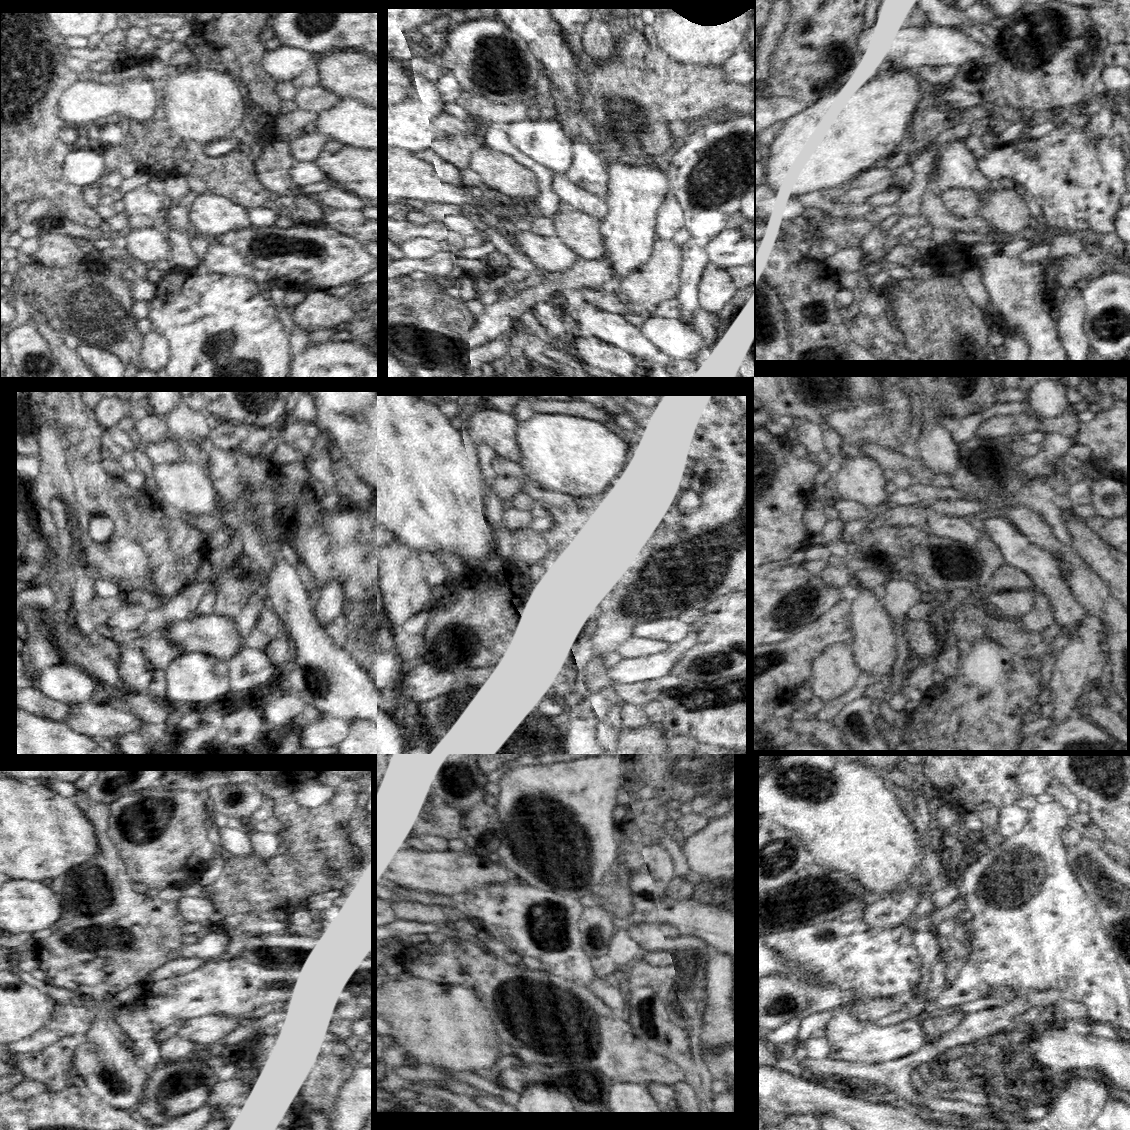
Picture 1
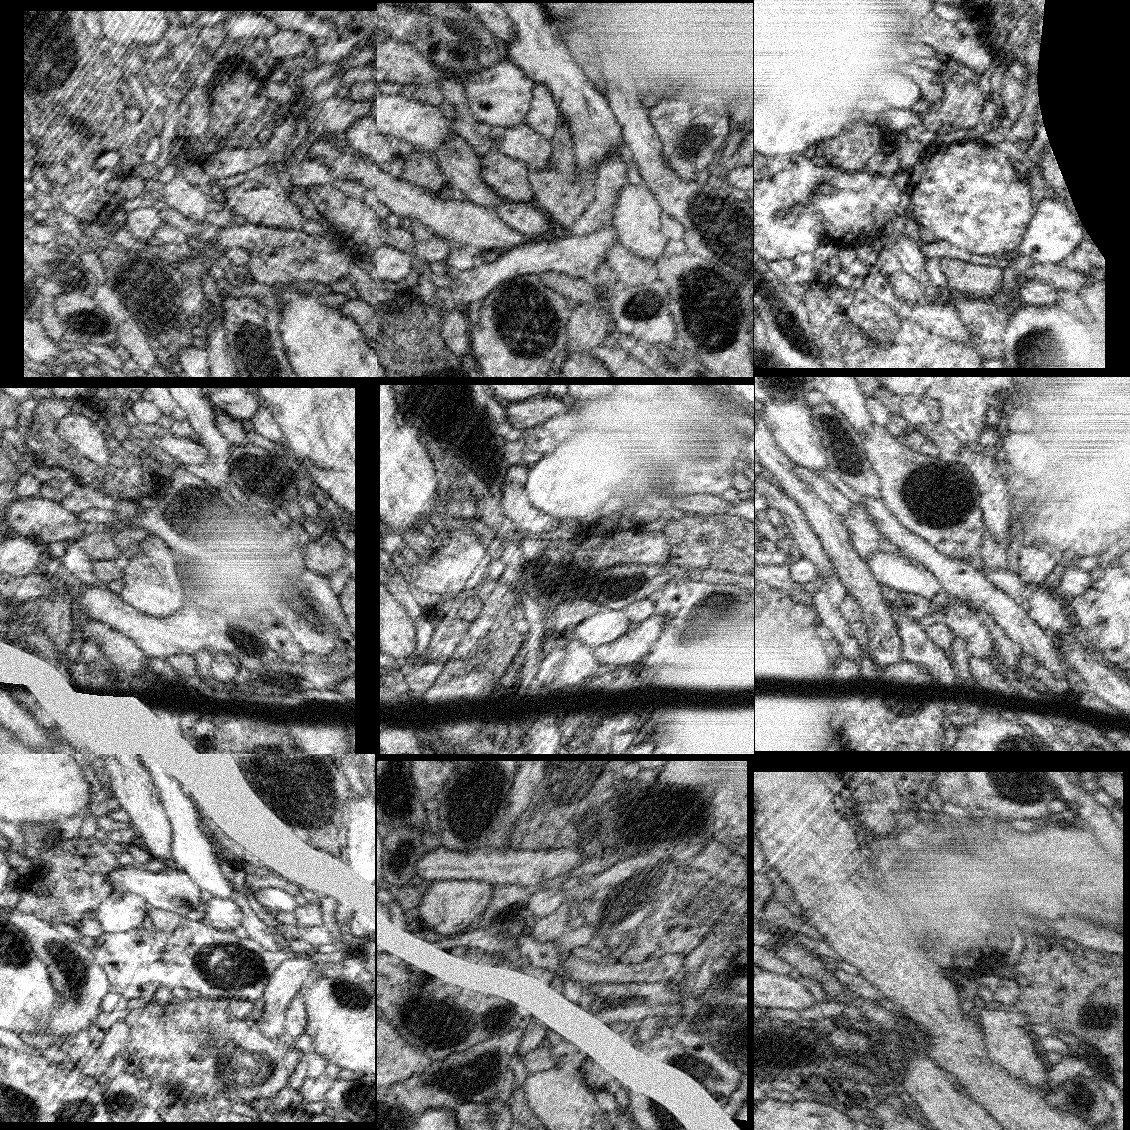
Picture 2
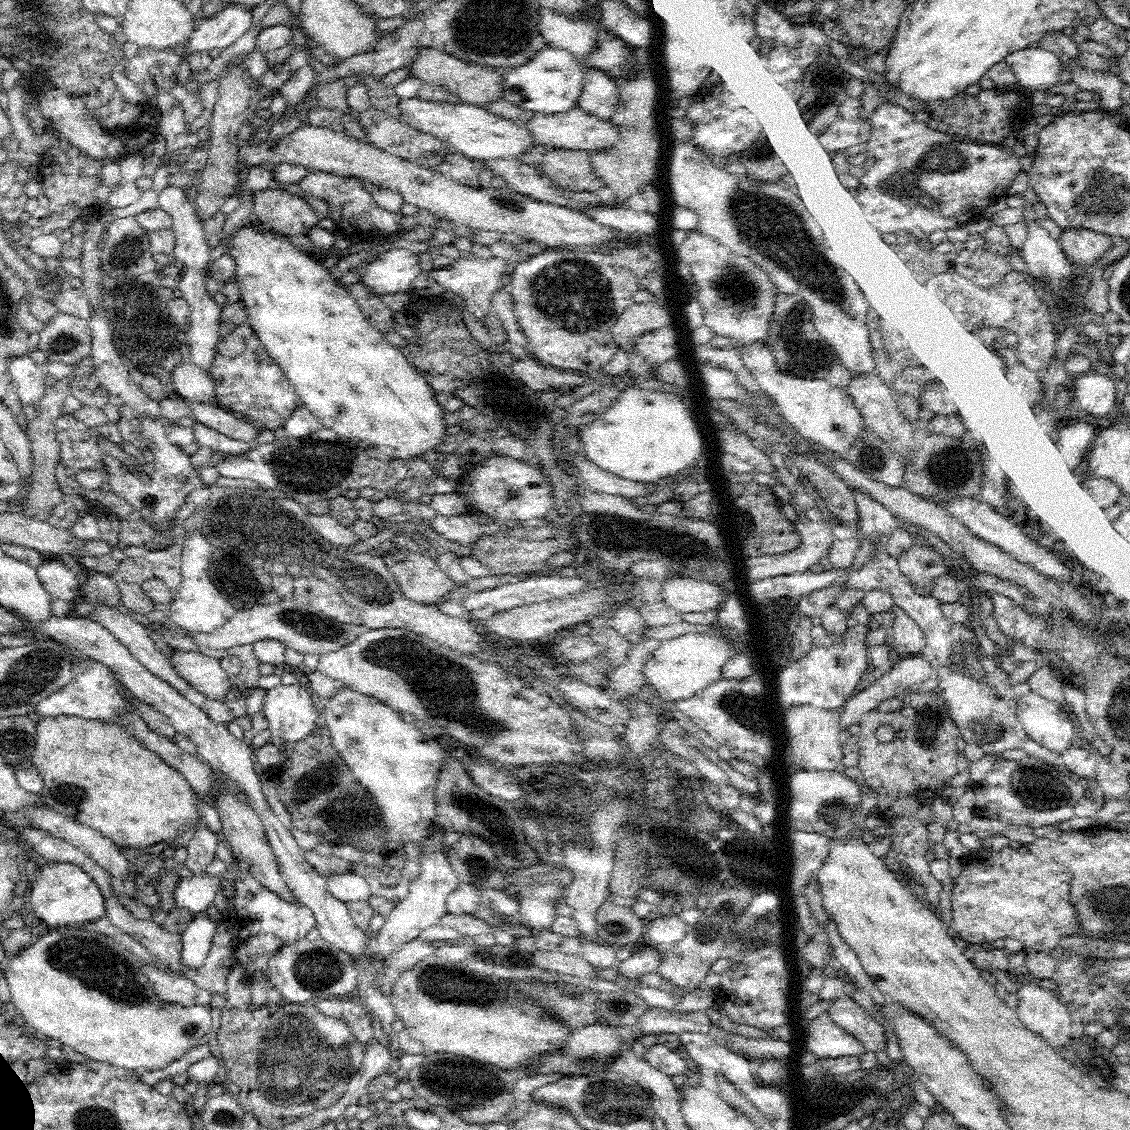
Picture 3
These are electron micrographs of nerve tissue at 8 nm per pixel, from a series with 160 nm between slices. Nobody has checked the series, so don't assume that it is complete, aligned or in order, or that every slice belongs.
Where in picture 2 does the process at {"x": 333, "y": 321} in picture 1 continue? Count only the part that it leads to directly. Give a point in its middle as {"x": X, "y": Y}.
{"x": 374, "y": 327}

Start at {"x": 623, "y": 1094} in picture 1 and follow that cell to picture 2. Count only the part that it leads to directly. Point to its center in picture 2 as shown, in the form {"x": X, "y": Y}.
{"x": 565, "y": 1107}

